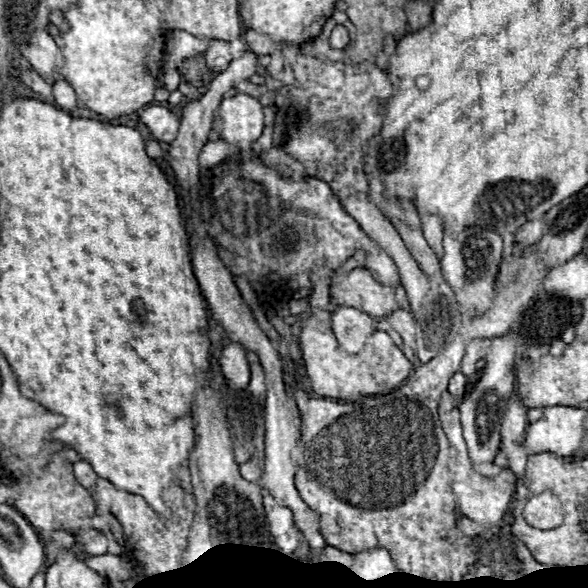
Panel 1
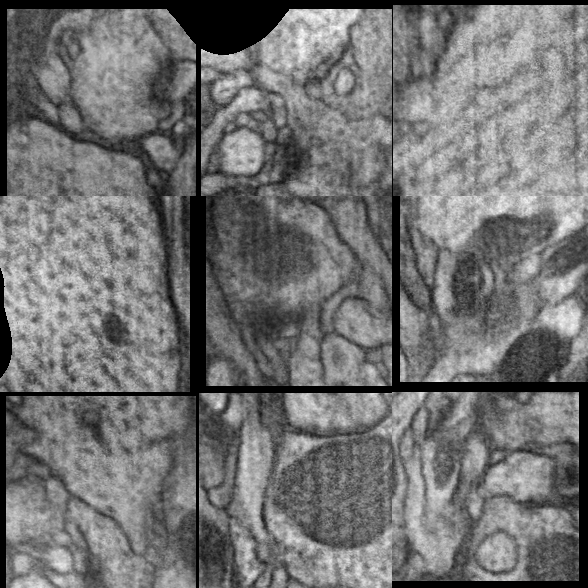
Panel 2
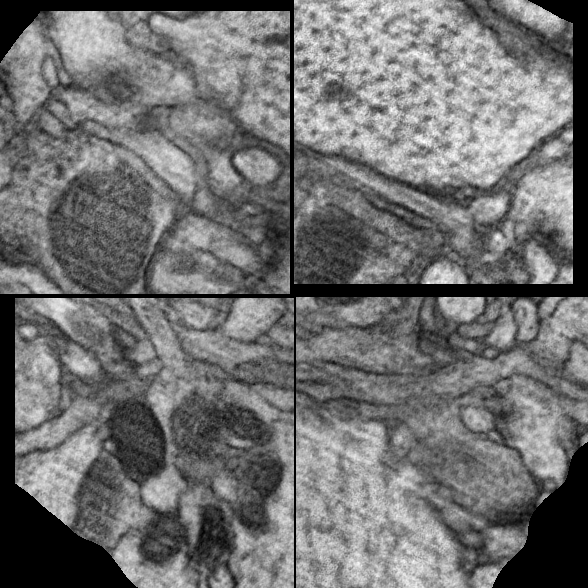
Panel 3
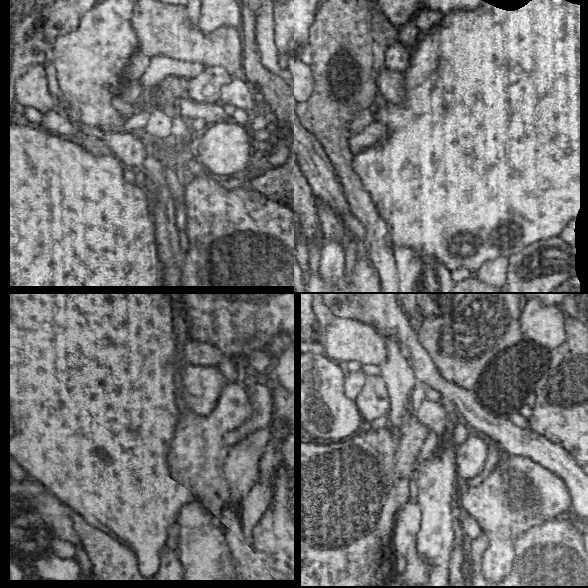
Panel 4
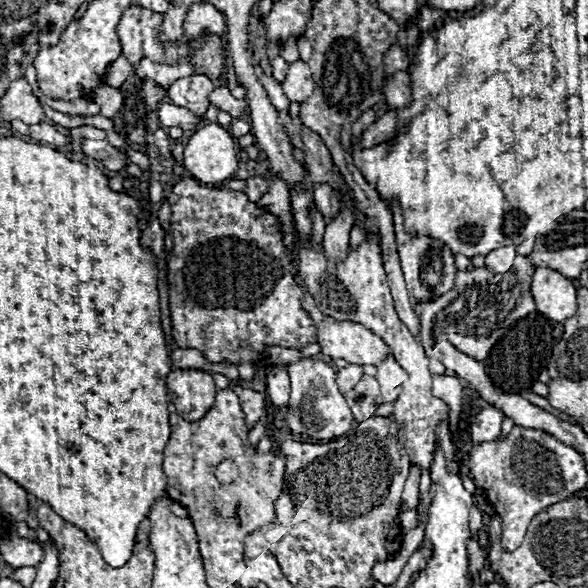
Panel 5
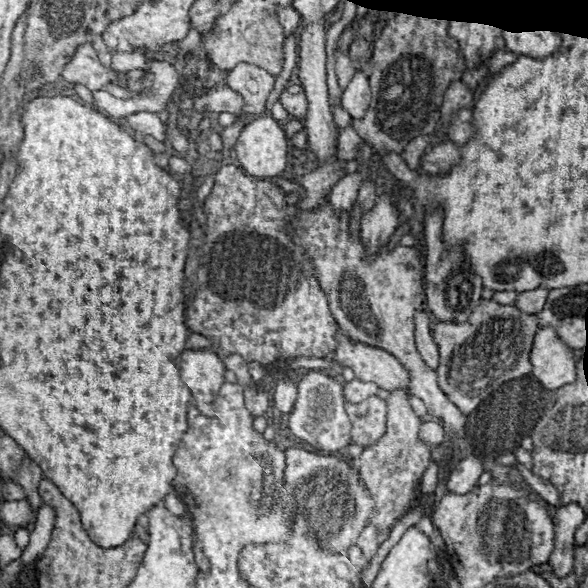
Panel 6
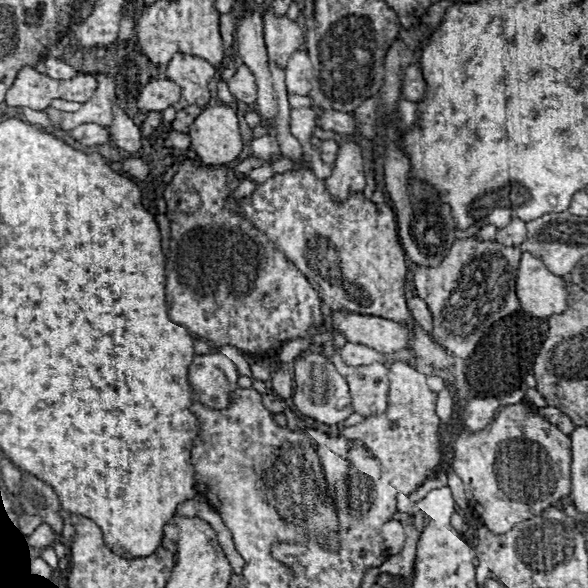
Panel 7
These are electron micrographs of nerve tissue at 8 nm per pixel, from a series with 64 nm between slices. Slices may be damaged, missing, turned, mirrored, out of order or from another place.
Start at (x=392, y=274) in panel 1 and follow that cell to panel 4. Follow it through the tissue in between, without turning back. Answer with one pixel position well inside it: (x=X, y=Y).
(x=333, y=255)

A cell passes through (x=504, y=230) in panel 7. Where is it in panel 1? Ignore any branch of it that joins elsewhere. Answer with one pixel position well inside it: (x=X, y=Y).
(x=527, y=236)

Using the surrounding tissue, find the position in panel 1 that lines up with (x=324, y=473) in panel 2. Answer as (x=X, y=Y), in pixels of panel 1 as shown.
(x=353, y=437)

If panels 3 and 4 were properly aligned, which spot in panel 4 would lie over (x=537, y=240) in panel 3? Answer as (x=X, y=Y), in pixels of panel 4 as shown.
(x=138, y=90)

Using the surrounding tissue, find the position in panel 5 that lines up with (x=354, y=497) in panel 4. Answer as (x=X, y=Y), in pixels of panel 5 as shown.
(x=367, y=476)

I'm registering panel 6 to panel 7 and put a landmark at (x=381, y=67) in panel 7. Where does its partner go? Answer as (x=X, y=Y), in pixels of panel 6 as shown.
(x=438, y=110)

